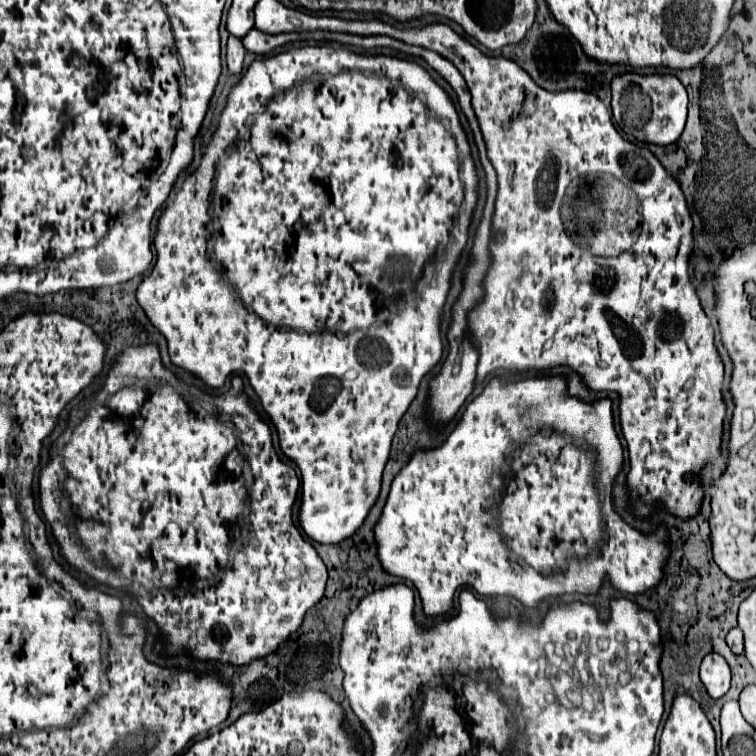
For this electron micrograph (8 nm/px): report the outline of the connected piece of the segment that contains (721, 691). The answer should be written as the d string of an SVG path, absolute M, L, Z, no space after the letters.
M713 652L713 654L707 654L703 658L701 682L713 700L719 700L721 696L727 694L729 682L731 682L731 672L729 672L729 664L725 662L723 656Z

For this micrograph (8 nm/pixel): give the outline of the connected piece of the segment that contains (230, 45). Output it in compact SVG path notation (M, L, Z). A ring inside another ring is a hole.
M227 40L227 68L231 74L241 74L243 68L243 58L245 58L245 48L241 40Z

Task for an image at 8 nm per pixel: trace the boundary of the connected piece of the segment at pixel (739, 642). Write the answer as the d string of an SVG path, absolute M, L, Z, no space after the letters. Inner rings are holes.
M733 628L727 634L727 646L731 648L733 654L743 654L743 638L741 638L741 630L739 628Z

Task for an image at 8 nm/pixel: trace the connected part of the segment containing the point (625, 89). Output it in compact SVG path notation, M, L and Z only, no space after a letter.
M623 72L611 80L611 110L613 120L619 124L625 136L653 142L653 144L673 144L683 128L687 118L687 92L685 86L673 74L637 74Z

